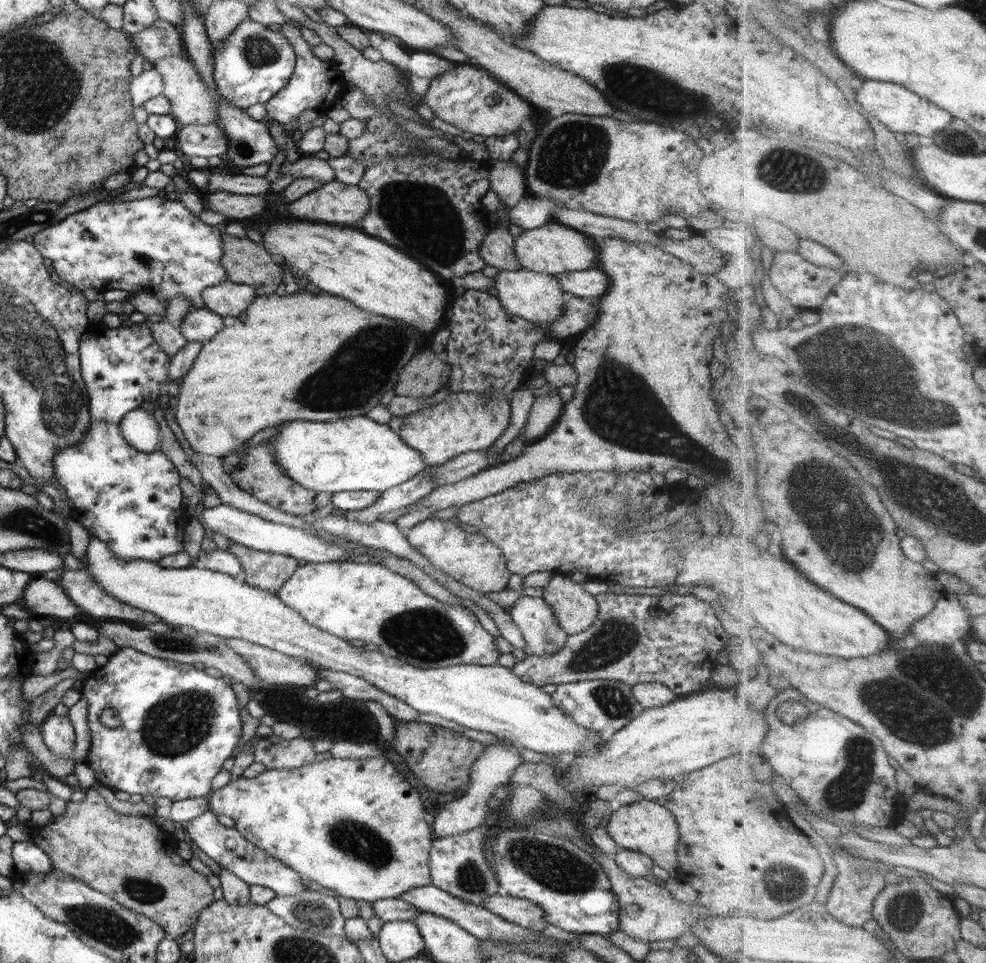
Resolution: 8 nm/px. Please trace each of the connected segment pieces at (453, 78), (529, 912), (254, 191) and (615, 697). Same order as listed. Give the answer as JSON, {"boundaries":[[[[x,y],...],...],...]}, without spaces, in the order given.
{"boundaries":[[[[458,64],[454,70],[434,78],[423,102],[432,109],[435,117],[469,136],[506,136],[518,132],[522,123],[532,116],[532,106],[527,100],[498,82],[489,72],[472,64]]],[[[496,893],[484,899],[483,907],[496,916],[530,931],[544,932],[547,925],[544,909],[525,898]]],[[[209,171],[210,187],[204,190],[215,193],[226,191],[234,194],[264,195],[271,191],[270,184],[264,176],[248,176],[244,173],[239,175],[224,174],[220,172]]],[[[585,680],[558,685],[551,697],[554,706],[557,706],[578,726],[611,736],[624,728],[645,709],[634,698],[631,688],[632,685],[617,680]]]]}

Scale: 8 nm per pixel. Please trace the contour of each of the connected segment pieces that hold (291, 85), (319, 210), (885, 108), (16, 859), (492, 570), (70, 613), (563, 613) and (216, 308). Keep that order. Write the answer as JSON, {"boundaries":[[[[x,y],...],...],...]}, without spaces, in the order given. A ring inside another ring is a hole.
{"boundaries":[[[[288,31],[288,38],[295,51],[295,71],[289,78],[288,84],[265,103],[268,118],[272,118],[287,130],[295,126],[296,119],[305,110],[312,109],[325,114],[334,106],[341,104],[341,96],[347,88],[347,82],[333,59],[324,61],[314,55],[312,47],[308,45],[299,32]]],[[[334,180],[305,194],[297,201],[291,202],[289,212],[292,218],[298,218],[300,221],[321,222],[361,228],[363,218],[366,216],[369,208],[370,199],[365,190],[362,190],[358,185],[345,184]]],[[[867,79],[857,92],[857,99],[868,113],[880,118],[880,121],[899,135],[936,136],[936,132],[942,132],[956,120],[954,115],[932,102],[931,99],[910,90],[907,86],[894,84],[894,82]]],[[[14,841],[11,854],[17,872],[46,874],[54,869],[48,854],[32,841]]],[[[456,519],[422,520],[405,532],[408,544],[423,554],[434,568],[443,570],[457,582],[482,595],[507,589],[511,572],[508,570],[503,550],[484,535],[466,532],[464,528],[457,526],[456,522],[458,522]]],[[[33,575],[29,579],[21,606],[35,617],[57,616],[70,619],[80,612],[57,581],[46,580],[41,575]]],[[[569,574],[553,575],[551,579],[543,588],[542,599],[552,607],[562,628],[573,635],[592,626],[599,615],[595,597]]],[[[226,281],[205,288],[201,295],[206,309],[221,317],[236,318],[252,304],[257,292],[252,286]]]]}

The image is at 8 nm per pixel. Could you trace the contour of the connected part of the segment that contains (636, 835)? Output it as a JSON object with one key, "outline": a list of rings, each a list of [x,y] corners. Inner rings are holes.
{"outline":[[[648,799],[623,804],[619,810],[613,811],[608,816],[608,824],[605,828],[618,848],[641,852],[652,858],[655,864],[666,869],[670,878],[676,876],[679,868],[677,859],[679,828],[674,815],[665,806]]]}

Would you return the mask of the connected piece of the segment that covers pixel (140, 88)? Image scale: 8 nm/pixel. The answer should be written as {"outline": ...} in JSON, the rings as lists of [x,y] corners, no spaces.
{"outline":[[[155,68],[143,71],[140,75],[133,77],[129,86],[132,106],[136,109],[134,116],[136,122],[147,122],[149,114],[141,110],[144,102],[162,95],[164,81],[162,75]]]}

